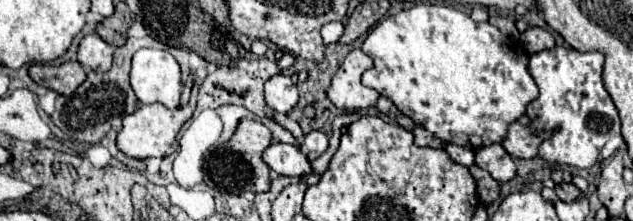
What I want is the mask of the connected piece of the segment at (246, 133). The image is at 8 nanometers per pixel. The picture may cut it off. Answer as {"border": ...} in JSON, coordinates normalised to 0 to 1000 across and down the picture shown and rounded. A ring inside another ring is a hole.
{"border":[[[379,538],[370,611],[360,629],[360,647],[341,665],[325,710],[325,783],[351,873],[414,873],[427,846],[427,765],[411,719],[414,683],[430,647],[423,584],[411,548],[398,538]]]}

